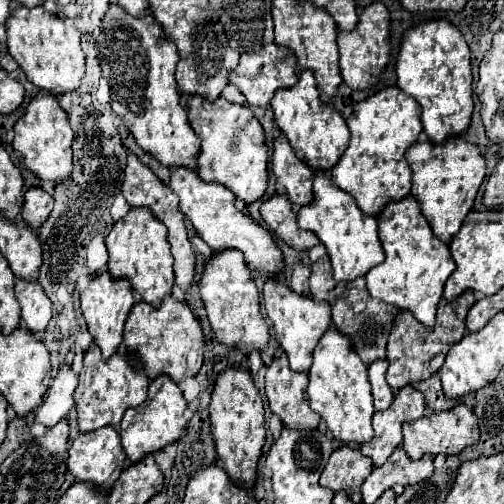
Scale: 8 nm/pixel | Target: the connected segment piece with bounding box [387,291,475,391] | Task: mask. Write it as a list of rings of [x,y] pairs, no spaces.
[[[471,291],[463,293],[453,303],[441,303],[437,309],[437,323],[433,329],[423,327],[409,311],[401,311],[397,315],[393,331],[389,335],[389,343],[387,343],[387,361],[389,361],[387,383],[393,391],[399,391],[401,387],[407,387],[407,385],[415,385],[419,381],[425,381],[441,369],[451,345],[461,341],[463,335],[467,333],[465,317],[467,317],[467,311],[473,307],[473,303],[475,303],[475,293],[471,293]]]

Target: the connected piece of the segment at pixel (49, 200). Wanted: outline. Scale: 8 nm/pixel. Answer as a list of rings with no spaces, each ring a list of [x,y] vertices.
[[[33,187],[25,193],[25,203],[21,209],[21,219],[33,231],[37,231],[53,211],[53,197],[41,187]]]

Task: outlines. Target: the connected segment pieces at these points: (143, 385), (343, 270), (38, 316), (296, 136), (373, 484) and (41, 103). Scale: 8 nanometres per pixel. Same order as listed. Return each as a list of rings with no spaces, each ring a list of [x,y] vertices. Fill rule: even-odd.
[[[93,343],[91,349],[85,353],[83,373],[79,377],[79,385],[77,385],[77,391],[75,391],[75,405],[77,405],[77,411],[79,411],[77,423],[79,423],[81,433],[89,433],[89,431],[105,427],[105,425],[117,427],[123,419],[123,413],[129,407],[137,407],[147,399],[147,387],[149,387],[147,375],[137,371],[129,363],[127,355],[117,353],[109,361],[103,361],[101,351]]]
[[[317,171],[313,183],[315,199],[311,205],[301,207],[297,215],[297,223],[301,229],[313,231],[327,247],[327,253],[331,257],[331,267],[333,267],[333,279],[353,281],[357,277],[367,275],[369,269],[373,269],[385,259],[381,241],[377,237],[377,219],[363,215],[357,203],[353,203],[353,197],[329,181],[331,179],[323,171]]]
[[[17,279],[15,281],[15,297],[21,307],[21,321],[27,331],[33,335],[43,335],[51,321],[51,301],[43,293],[43,289],[31,281]]]
[[[303,71],[299,75],[299,81],[291,89],[281,89],[271,99],[273,115],[277,127],[283,131],[291,147],[295,149],[297,157],[305,163],[309,163],[311,169],[333,169],[341,155],[345,153],[345,147],[349,143],[349,129],[345,119],[333,109],[331,105],[323,105],[319,101],[319,91],[315,87],[315,79],[311,71]]]
[[[399,447],[393,451],[393,455],[387,459],[385,465],[375,467],[373,473],[365,479],[361,491],[363,491],[363,503],[375,503],[385,489],[391,489],[393,485],[417,485],[423,483],[433,475],[433,457],[425,455],[419,461],[411,461],[405,451]]]
[[[39,91],[37,97],[27,105],[25,115],[15,123],[15,139],[13,149],[21,157],[23,167],[29,169],[39,181],[51,181],[51,183],[63,183],[71,171],[71,143],[73,143],[73,129],[69,125],[67,113],[59,107],[59,101],[55,95]]]

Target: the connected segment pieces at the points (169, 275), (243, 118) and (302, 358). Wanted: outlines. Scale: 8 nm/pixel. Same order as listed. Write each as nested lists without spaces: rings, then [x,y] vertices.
[[[131,209],[105,237],[109,253],[109,273],[113,279],[127,279],[131,287],[141,295],[141,299],[153,307],[159,307],[161,301],[171,293],[175,283],[173,257],[169,251],[167,231],[161,221],[157,221],[149,209]]]
[[[193,95],[189,97],[189,125],[201,139],[197,175],[205,183],[225,185],[243,203],[253,203],[265,195],[269,181],[269,149],[265,145],[263,127],[249,107],[229,103],[225,97],[207,101],[199,95]]]
[[[267,281],[263,295],[265,295],[267,317],[275,325],[277,341],[281,343],[283,351],[287,353],[291,369],[293,371],[309,371],[311,353],[331,323],[331,307],[327,303],[315,303],[311,297],[301,297],[277,281]]]

